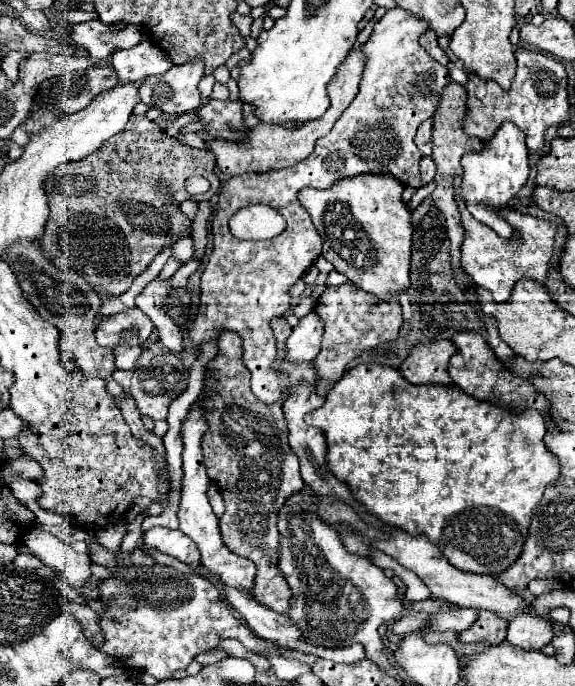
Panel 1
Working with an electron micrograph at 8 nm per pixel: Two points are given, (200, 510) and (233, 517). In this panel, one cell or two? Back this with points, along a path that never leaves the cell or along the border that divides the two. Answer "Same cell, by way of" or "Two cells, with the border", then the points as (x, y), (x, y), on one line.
Two cells, with the border (218, 518), (221, 539), (225, 547), (241, 557), (250, 559), (255, 564), (256, 577), (252, 594)

